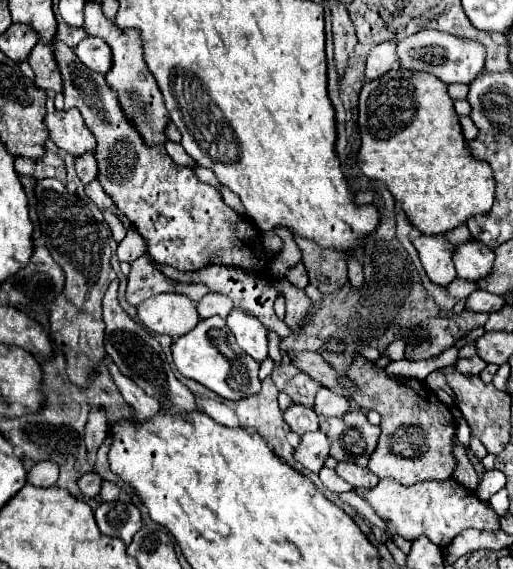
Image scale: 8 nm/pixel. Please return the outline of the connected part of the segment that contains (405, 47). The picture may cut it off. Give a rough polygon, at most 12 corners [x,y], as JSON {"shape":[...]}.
{"shape":[[439,30],[397,44],[407,70],[445,84],[471,84],[485,46]]}

